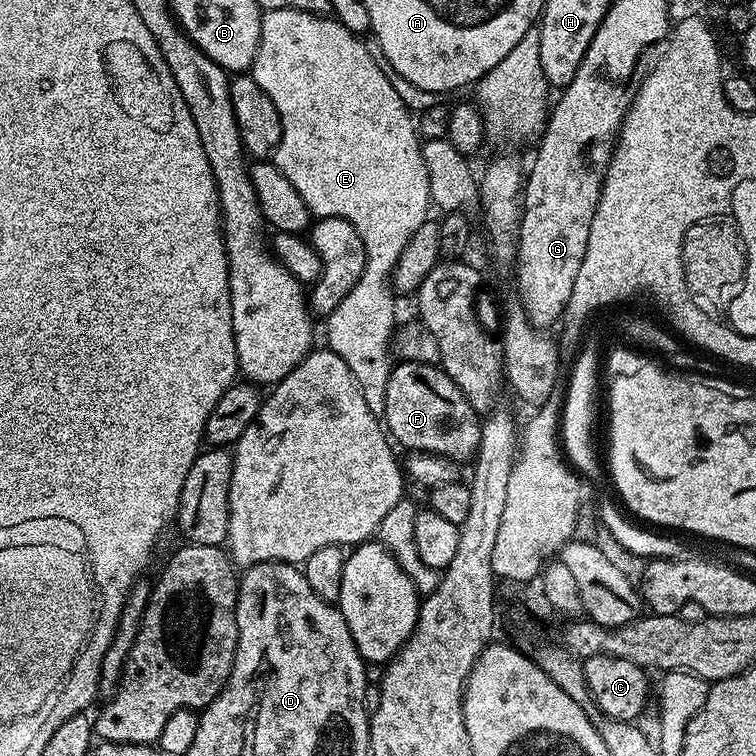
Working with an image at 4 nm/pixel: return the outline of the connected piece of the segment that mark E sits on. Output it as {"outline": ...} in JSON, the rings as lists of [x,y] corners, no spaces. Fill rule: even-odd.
{"outline":[[[270,8],[260,17],[260,41],[250,74],[254,78],[254,82],[258,82],[258,86],[262,86],[262,90],[266,90],[266,94],[270,94],[270,102],[274,102],[274,106],[278,106],[278,118],[282,122],[282,138],[270,157],[271,163],[275,164],[278,170],[282,170],[282,174],[286,174],[286,178],[290,178],[290,186],[294,186],[294,190],[298,190],[298,194],[302,194],[302,202],[306,202],[309,213],[313,217],[342,218],[346,222],[350,222],[350,226],[354,226],[358,230],[358,238],[362,238],[362,246],[368,255],[364,273],[358,286],[354,286],[354,290],[350,290],[350,294],[346,294],[346,298],[342,298],[342,302],[338,302],[338,306],[326,318],[326,324],[328,324],[327,347],[336,352],[338,358],[342,358],[342,362],[346,362],[346,366],[350,366],[350,374],[354,374],[354,382],[358,382],[358,390],[362,390],[362,398],[366,398],[366,406],[370,406],[372,413],[380,418],[383,417],[386,406],[386,382],[394,367],[393,361],[388,361],[390,341],[398,324],[395,300],[397,297],[394,295],[394,289],[390,283],[392,271],[402,250],[406,250],[406,242],[410,242],[410,238],[416,233],[418,226],[422,226],[424,221],[429,219],[428,208],[430,209],[432,199],[430,198],[430,178],[426,170],[426,158],[422,158],[422,137],[418,131],[417,121],[414,116],[408,113],[408,108],[404,105],[399,90],[392,85],[393,77],[383,67],[380,69],[376,65],[377,57],[374,55],[373,49],[371,47],[368,49],[360,40],[363,39],[357,33],[346,30],[346,26],[342,26],[340,21],[331,15],[303,12],[293,8]]]}

